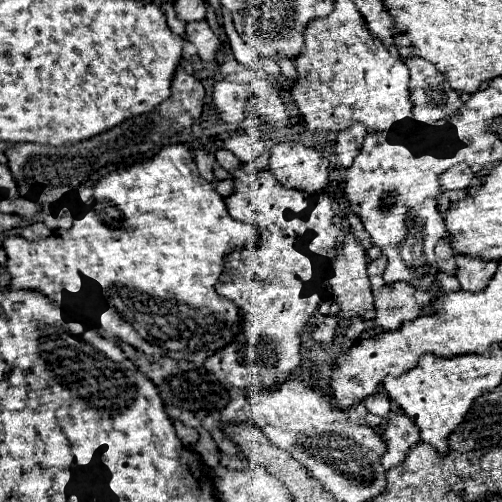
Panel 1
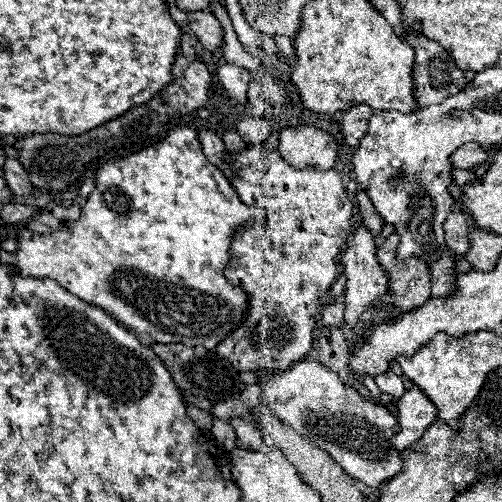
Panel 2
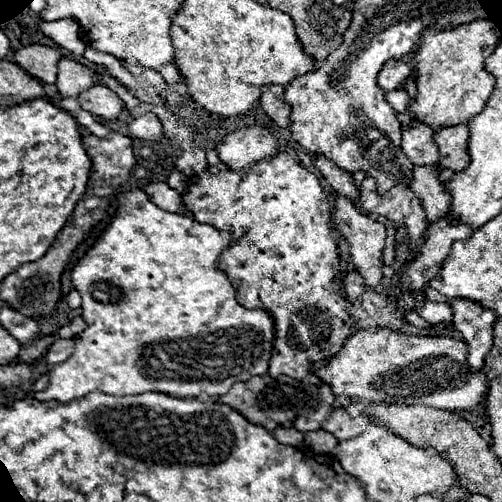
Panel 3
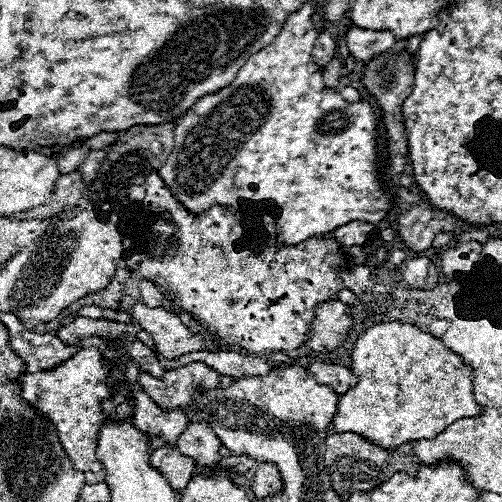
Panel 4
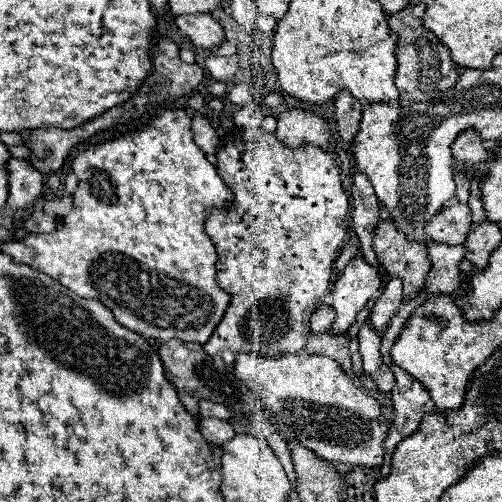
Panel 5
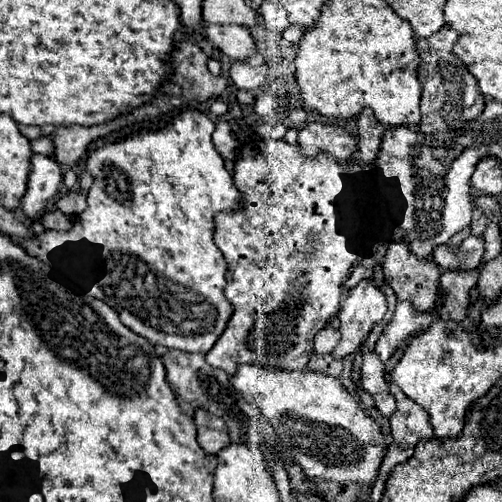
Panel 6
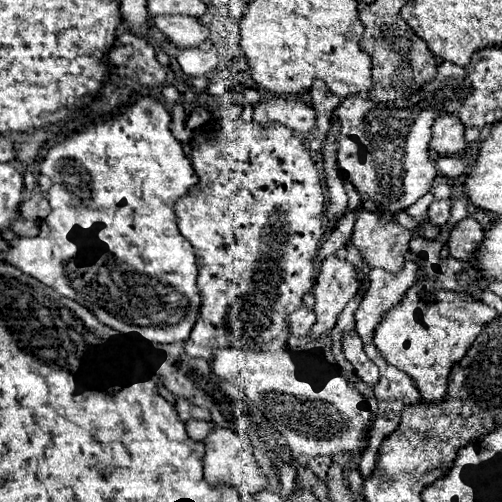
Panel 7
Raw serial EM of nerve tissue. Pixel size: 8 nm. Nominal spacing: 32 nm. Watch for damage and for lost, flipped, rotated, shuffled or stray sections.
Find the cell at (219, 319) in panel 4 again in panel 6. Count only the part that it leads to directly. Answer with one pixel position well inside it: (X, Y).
(289, 250)

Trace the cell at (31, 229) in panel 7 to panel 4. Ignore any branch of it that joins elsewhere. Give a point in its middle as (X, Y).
(324, 47)

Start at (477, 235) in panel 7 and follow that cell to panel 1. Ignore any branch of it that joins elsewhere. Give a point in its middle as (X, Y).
(473, 275)

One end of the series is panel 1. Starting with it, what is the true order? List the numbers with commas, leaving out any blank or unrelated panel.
1, 2, 3, 4, 5, 6, 7

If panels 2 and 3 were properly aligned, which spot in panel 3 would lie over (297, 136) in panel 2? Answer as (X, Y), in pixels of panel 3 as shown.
(233, 147)

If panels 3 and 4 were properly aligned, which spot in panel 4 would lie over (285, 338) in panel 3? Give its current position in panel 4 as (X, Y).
(167, 210)

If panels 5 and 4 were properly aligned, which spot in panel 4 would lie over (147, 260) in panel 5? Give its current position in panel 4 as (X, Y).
(255, 142)

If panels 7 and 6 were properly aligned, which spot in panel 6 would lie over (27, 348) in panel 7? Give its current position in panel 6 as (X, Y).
(49, 343)

